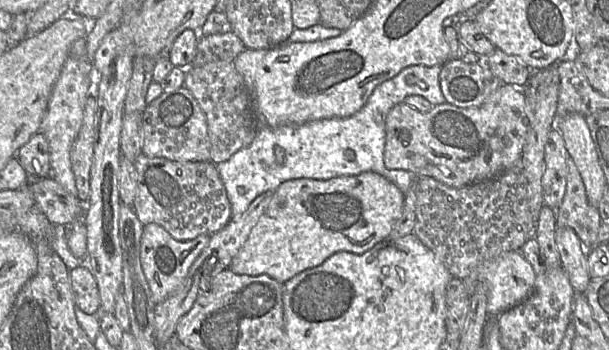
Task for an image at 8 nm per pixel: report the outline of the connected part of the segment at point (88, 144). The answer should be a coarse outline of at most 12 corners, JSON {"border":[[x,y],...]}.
{"border":[[89,95],[71,149],[77,198],[90,196],[97,97]]}

